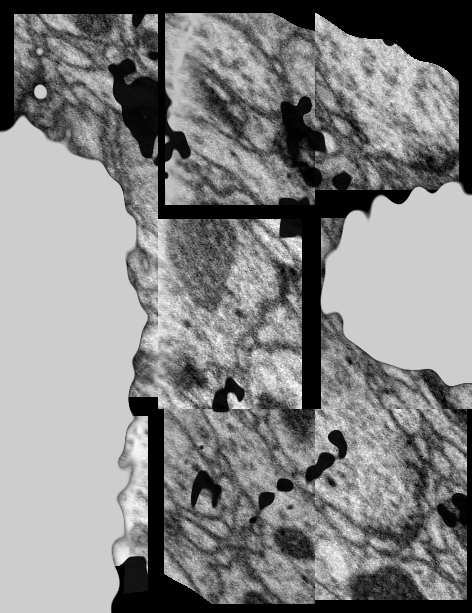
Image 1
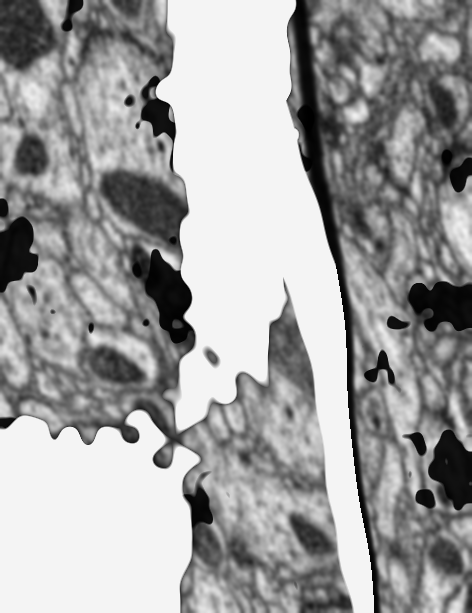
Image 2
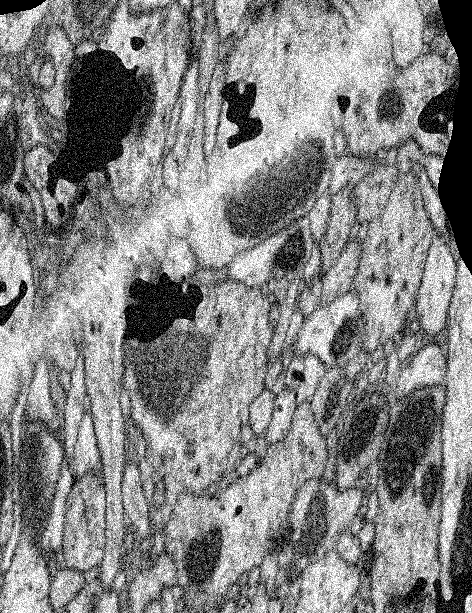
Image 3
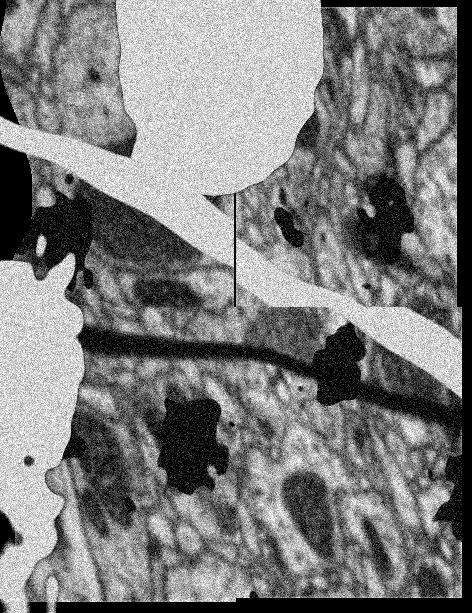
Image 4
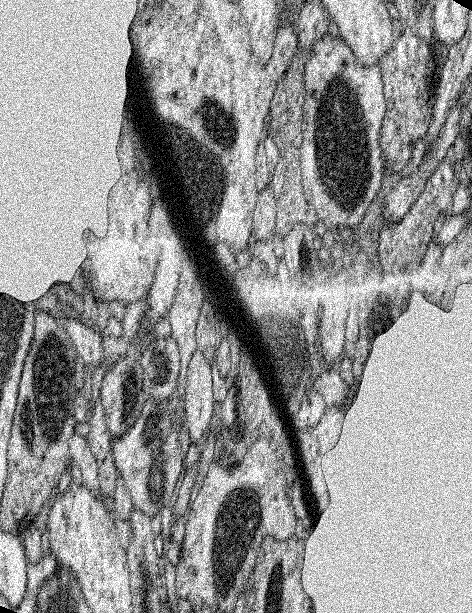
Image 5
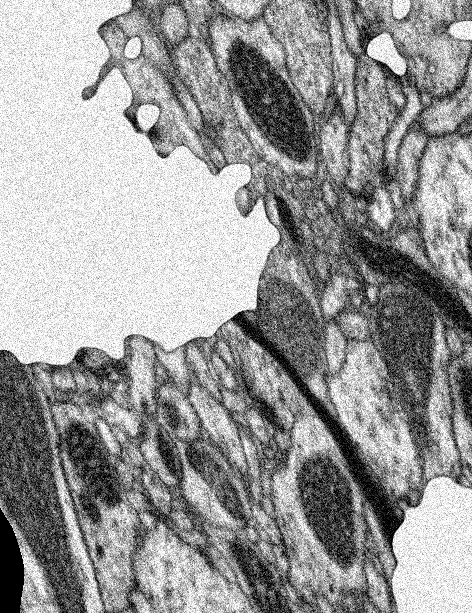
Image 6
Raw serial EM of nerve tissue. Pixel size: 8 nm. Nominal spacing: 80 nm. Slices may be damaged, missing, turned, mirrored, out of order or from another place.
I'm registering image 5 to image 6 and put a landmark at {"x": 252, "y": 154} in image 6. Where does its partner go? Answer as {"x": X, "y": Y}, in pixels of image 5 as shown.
{"x": 296, "y": 186}

